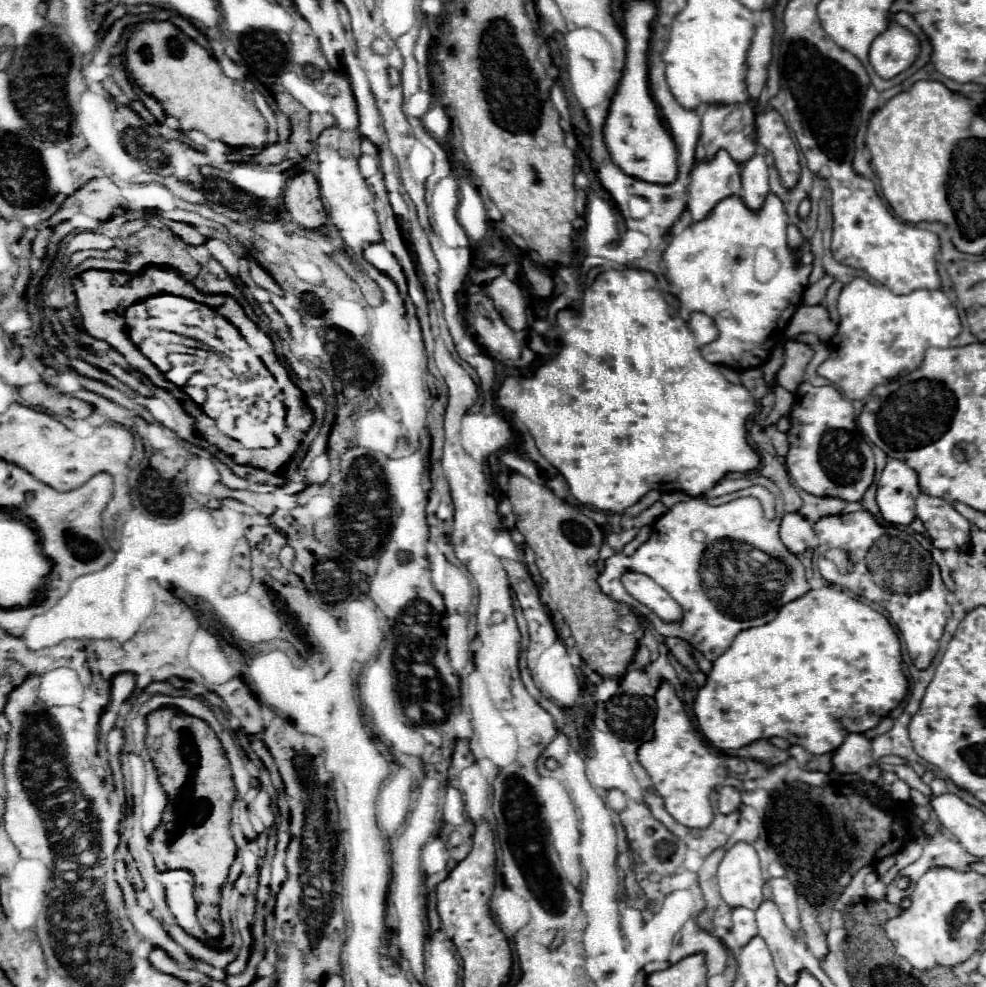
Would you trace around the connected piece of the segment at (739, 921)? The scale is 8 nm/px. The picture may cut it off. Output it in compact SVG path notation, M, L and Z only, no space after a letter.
M742 906L734 908L732 910L732 930L730 932L738 940L740 946L744 946L750 938L754 938L758 934L754 910L746 910Z

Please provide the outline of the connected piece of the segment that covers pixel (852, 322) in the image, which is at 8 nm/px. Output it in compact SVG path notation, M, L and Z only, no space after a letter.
M854 278L844 286L838 298L838 314L838 332L828 342L830 356L820 364L818 374L836 384L848 400L866 400L874 386L916 370L930 346L948 348L962 332L958 310L942 290L922 288L898 296L866 278Z

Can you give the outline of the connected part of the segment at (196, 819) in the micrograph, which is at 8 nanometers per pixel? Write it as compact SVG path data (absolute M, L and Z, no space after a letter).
M158 708L148 714L146 718L148 734L146 734L146 746L150 750L150 758L160 774L160 784L168 794L168 808L162 816L162 822L150 836L150 852L154 856L156 868L160 872L184 868L192 872L194 876L194 896L198 904L198 922L204 928L204 932L212 938L220 936L222 924L218 918L218 902L220 902L220 888L228 880L228 870L236 858L236 844L232 840L230 832L230 806L236 798L236 786L232 780L230 762L224 754L224 748L214 734L214 730L202 720L194 718L190 714L182 714L174 708Z

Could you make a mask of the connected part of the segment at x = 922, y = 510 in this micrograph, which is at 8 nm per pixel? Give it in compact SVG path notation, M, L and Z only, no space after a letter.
M920 494L916 498L916 514L924 522L926 532L936 548L968 548L970 522L964 516L960 516L950 502L928 494Z

